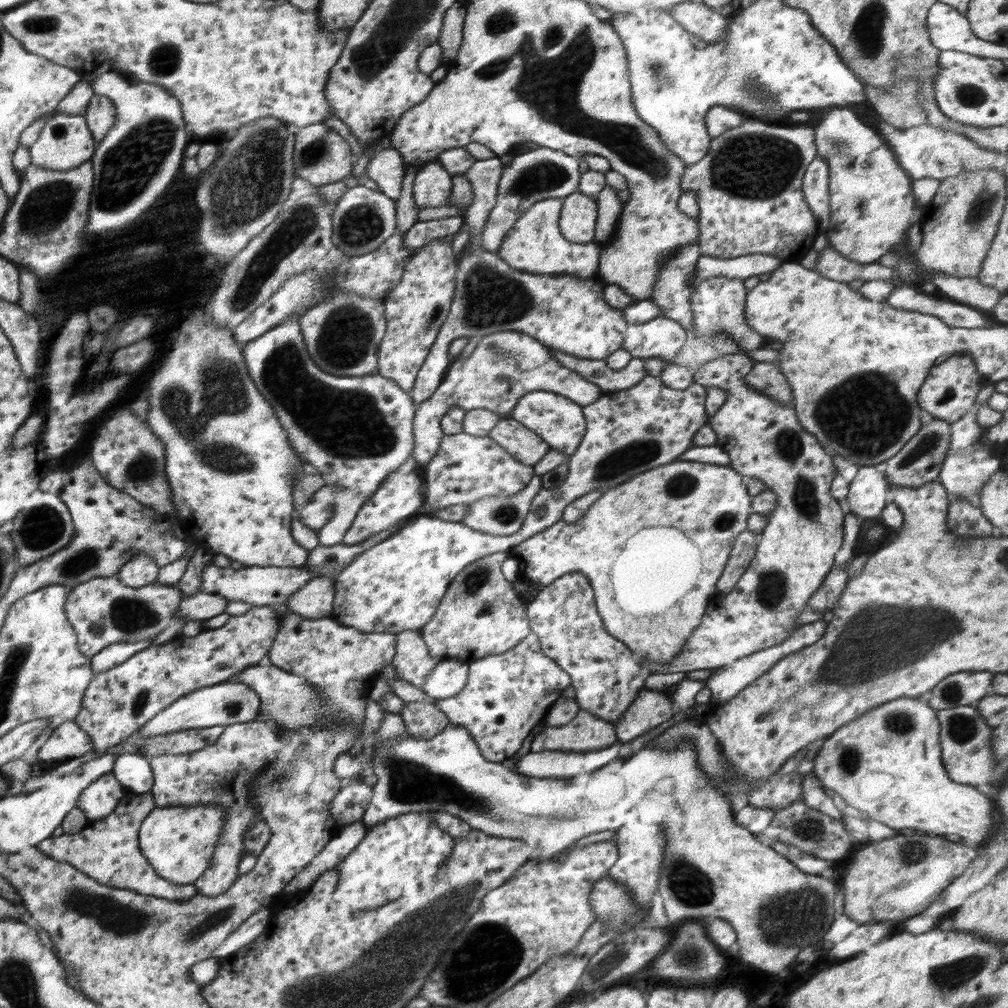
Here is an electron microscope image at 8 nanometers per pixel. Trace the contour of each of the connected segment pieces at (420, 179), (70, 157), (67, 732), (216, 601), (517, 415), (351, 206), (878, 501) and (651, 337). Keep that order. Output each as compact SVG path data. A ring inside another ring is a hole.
M428 161L418 169L414 179L413 199L420 208L449 204L452 190L451 174L440 161Z
M56 112L40 131L38 139L29 146L30 156L34 166L52 170L68 170L76 168L86 161L91 161L98 144L88 128L84 115L69 115Z
M64 722L59 724L38 750L39 760L62 763L92 750L91 738L80 729Z
M199 593L187 596L176 611L175 618L184 620L200 620L206 622L209 618L224 613L229 600L220 596L220 593Z
M534 390L521 396L511 412L511 418L534 431L544 442L549 444L550 448L561 452L569 459L586 432L586 419L582 407L583 405L576 404L561 394L548 390Z
M358 184L340 197L332 215L332 244L346 256L360 256L374 252L392 233L396 232L396 202L379 190Z
M874 465L860 466L849 486L850 513L862 520L880 516L889 500L889 482Z
M653 318L648 322L629 324L622 348L641 359L657 356L664 361L674 360L687 340L686 330L676 320Z

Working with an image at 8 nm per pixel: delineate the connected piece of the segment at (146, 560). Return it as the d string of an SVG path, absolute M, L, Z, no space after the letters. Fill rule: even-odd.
M132 553L132 560L128 560L120 568L117 577L129 587L140 588L156 582L159 575L159 564L152 560L152 556L146 556L146 553Z

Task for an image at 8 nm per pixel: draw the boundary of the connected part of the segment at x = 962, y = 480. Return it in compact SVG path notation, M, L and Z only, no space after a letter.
M994 383L982 387L976 394L975 406L966 413L968 416L968 446L958 446L956 442L950 443L947 455L939 472L941 485L945 488L950 499L967 499L973 503L979 501L980 491L985 482L999 469L1001 459L994 455L994 451L987 444L976 443L978 436L981 436L983 429L976 421L976 411L982 404L987 404L988 398L995 392Z

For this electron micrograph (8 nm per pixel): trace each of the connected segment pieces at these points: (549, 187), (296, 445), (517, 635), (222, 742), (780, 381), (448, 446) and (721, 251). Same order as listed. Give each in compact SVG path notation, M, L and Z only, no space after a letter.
M545 147L516 155L512 161L507 162L499 180L496 204L479 236L481 248L498 253L507 232L535 202L549 198L563 199L578 191L581 177L579 163L580 160L574 156Z
M295 312L293 316L289 316L288 320L285 320L282 324L275 326L272 330L265 332L262 336L251 340L250 343L242 345L243 347L243 362L246 363L248 374L254 382L258 392L272 405L276 416L279 418L281 425L286 429L288 433L289 443L291 447L307 462L310 463L322 476L322 478L328 478L327 484L338 489L336 497L334 497L334 516L330 517L330 521L326 522L324 527L318 529L316 536L318 537L318 544L323 547L334 546L340 544L342 538L348 532L348 528L354 522L356 514L360 512L360 508L364 506L365 502L369 500L370 496L376 492L376 489L380 486L380 483L392 472L398 468L401 464L404 464L414 448L414 435L413 435L413 420L417 406L411 397L411 393L402 390L393 380L384 378L376 372L366 376L334 376L331 373L320 370L314 364L314 361L310 358L307 346L305 345L303 334L301 333L301 326L299 318L302 316L302 312Z
M508 551L496 552L468 564L451 580L434 616L419 630L433 658L457 658L470 664L480 657L506 652L530 635L526 603L501 571L509 557Z
M256 718L228 725L215 743L196 752L163 754L150 760L154 779L150 792L156 807L218 805L225 812L225 824L210 866L193 882L197 894L218 896L240 876L237 873L238 863L246 856L243 834L250 825L262 819L259 808L251 804L252 784L255 776L275 759L280 747L276 727L262 718Z
M777 362L755 363L744 380L751 389L756 389L783 405L792 403L791 386Z
M467 432L444 435L436 454L424 467L425 506L440 509L456 504L474 503L478 498L518 495L535 475L532 466L526 466L506 452L488 435L472 436Z
M747 117L740 126L711 139L708 153L696 164L687 165L681 178L681 194L687 190L697 194L701 254L733 259L756 253L777 255L783 262L800 262L820 234L802 192L804 173L816 156L814 129L807 123L782 126Z

